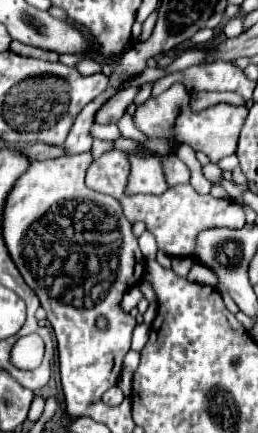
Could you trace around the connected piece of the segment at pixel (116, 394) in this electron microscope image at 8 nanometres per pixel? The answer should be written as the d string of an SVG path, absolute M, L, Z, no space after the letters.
M112 386L112 388L102 396L102 402L108 404L108 406L118 406L122 400L124 400L124 394L122 394L122 390L120 390L118 386Z

